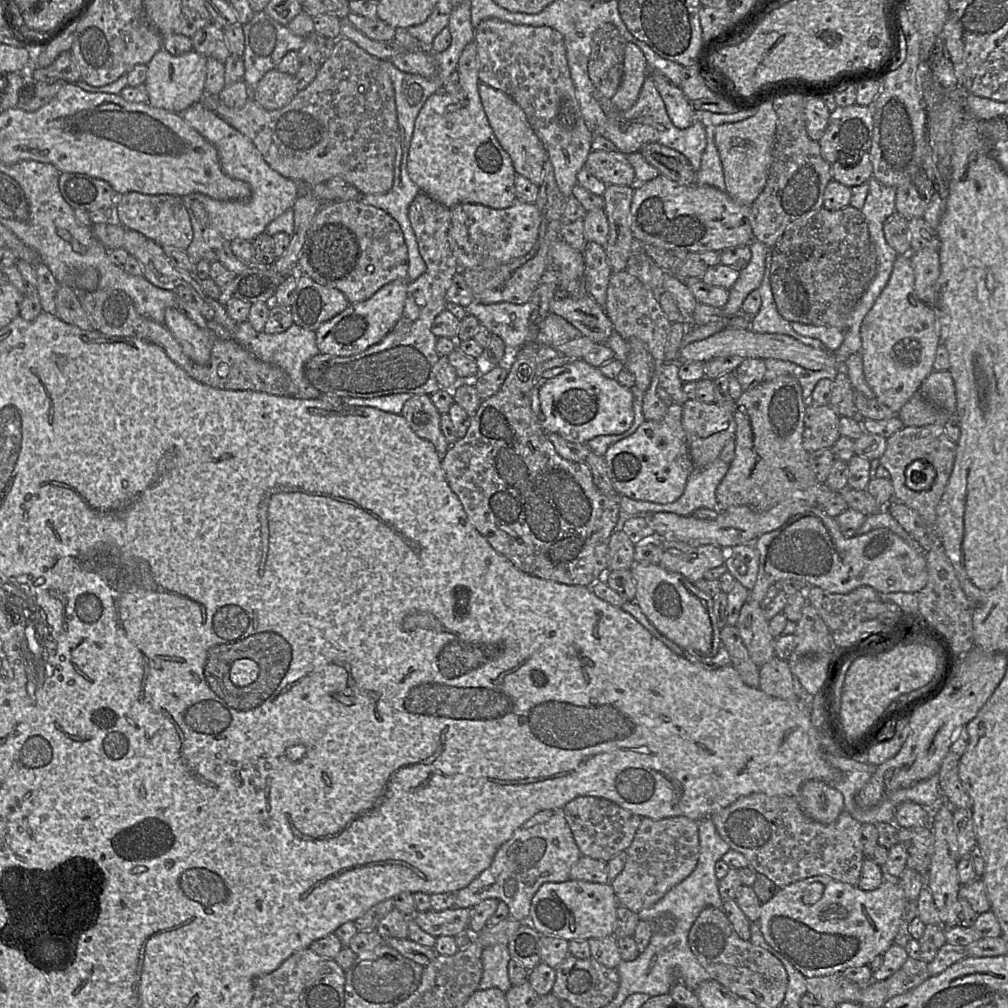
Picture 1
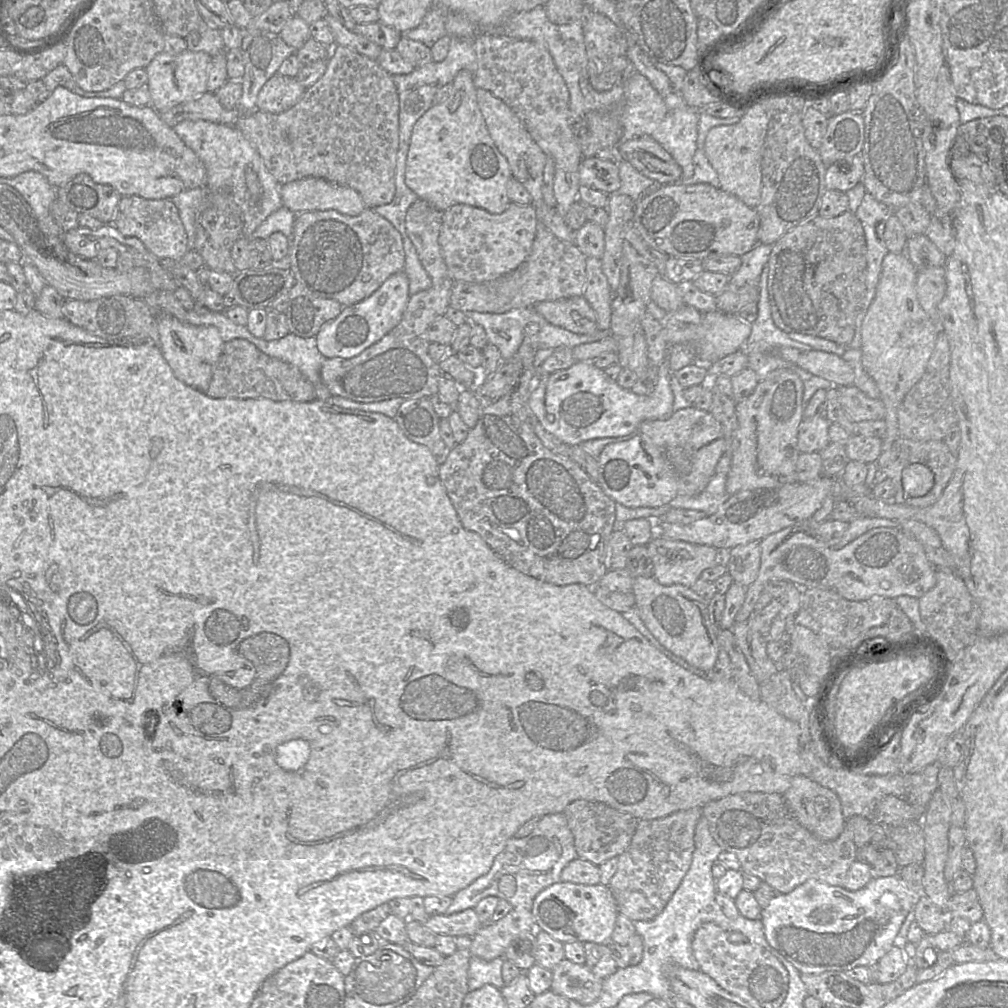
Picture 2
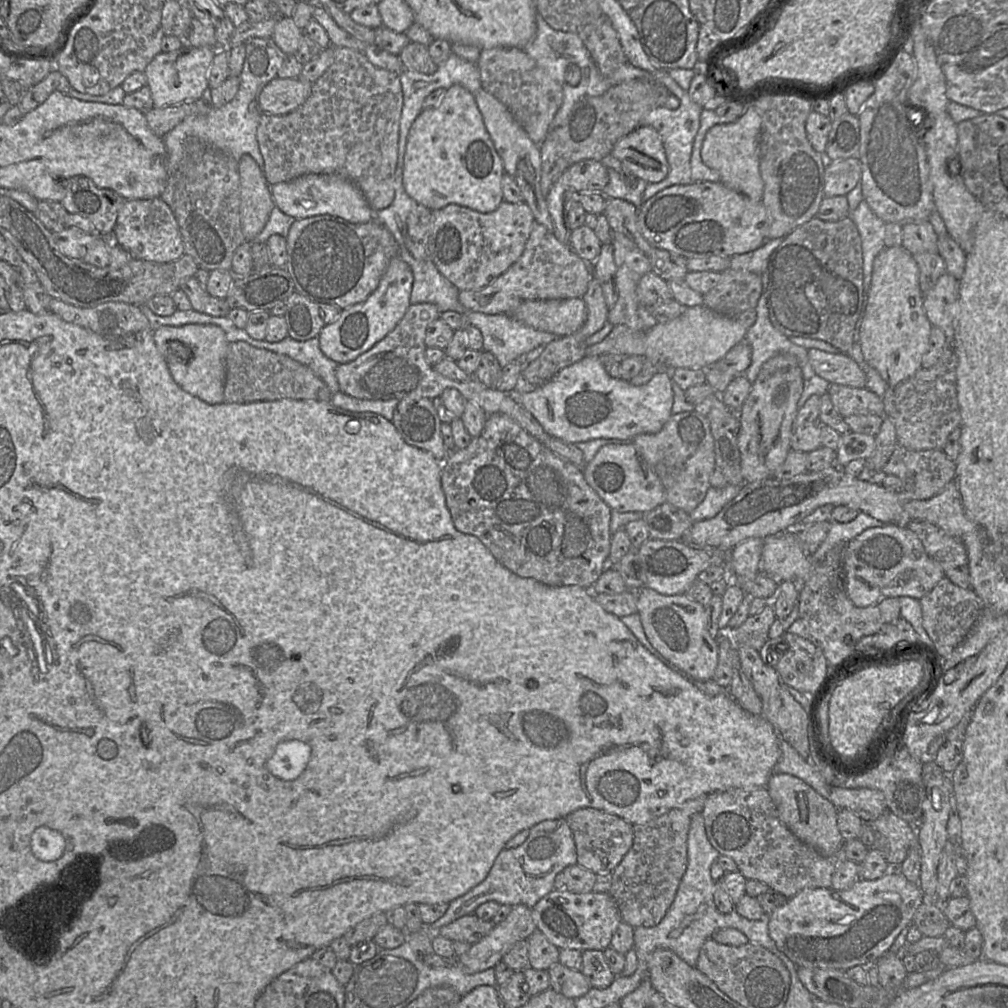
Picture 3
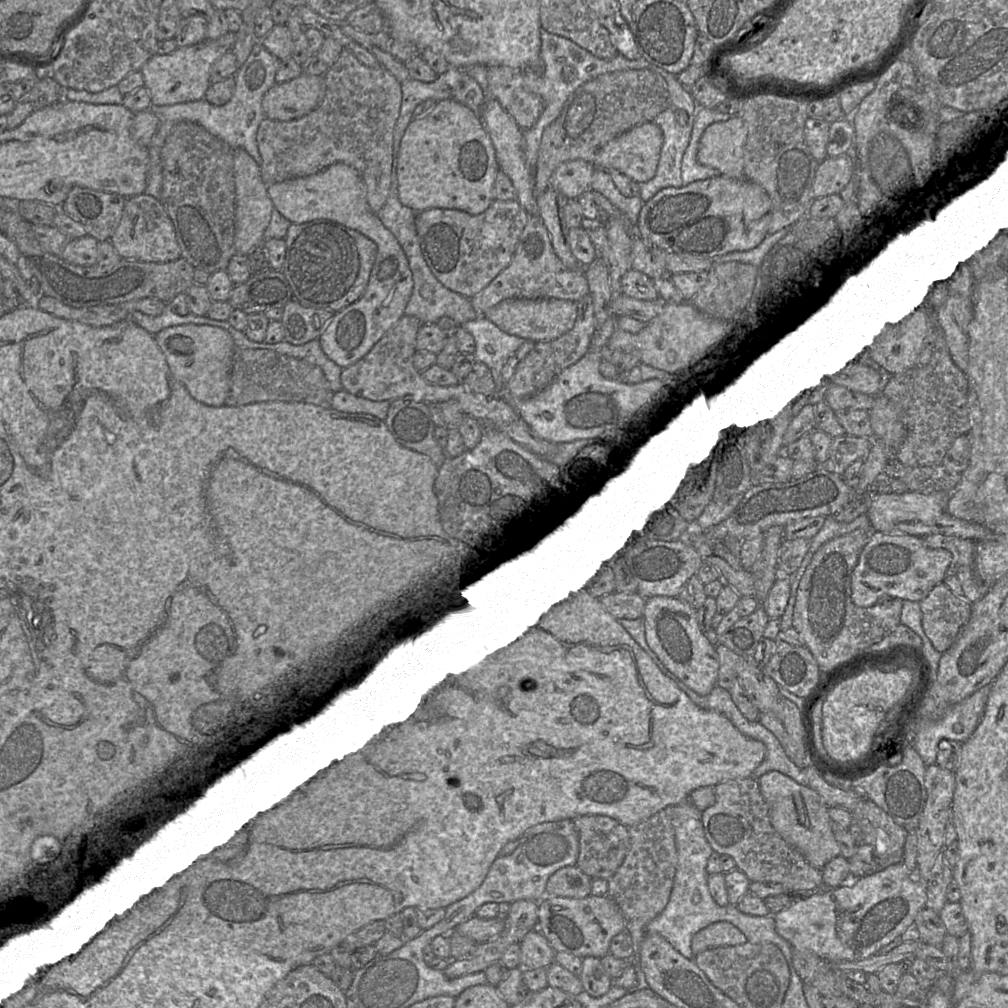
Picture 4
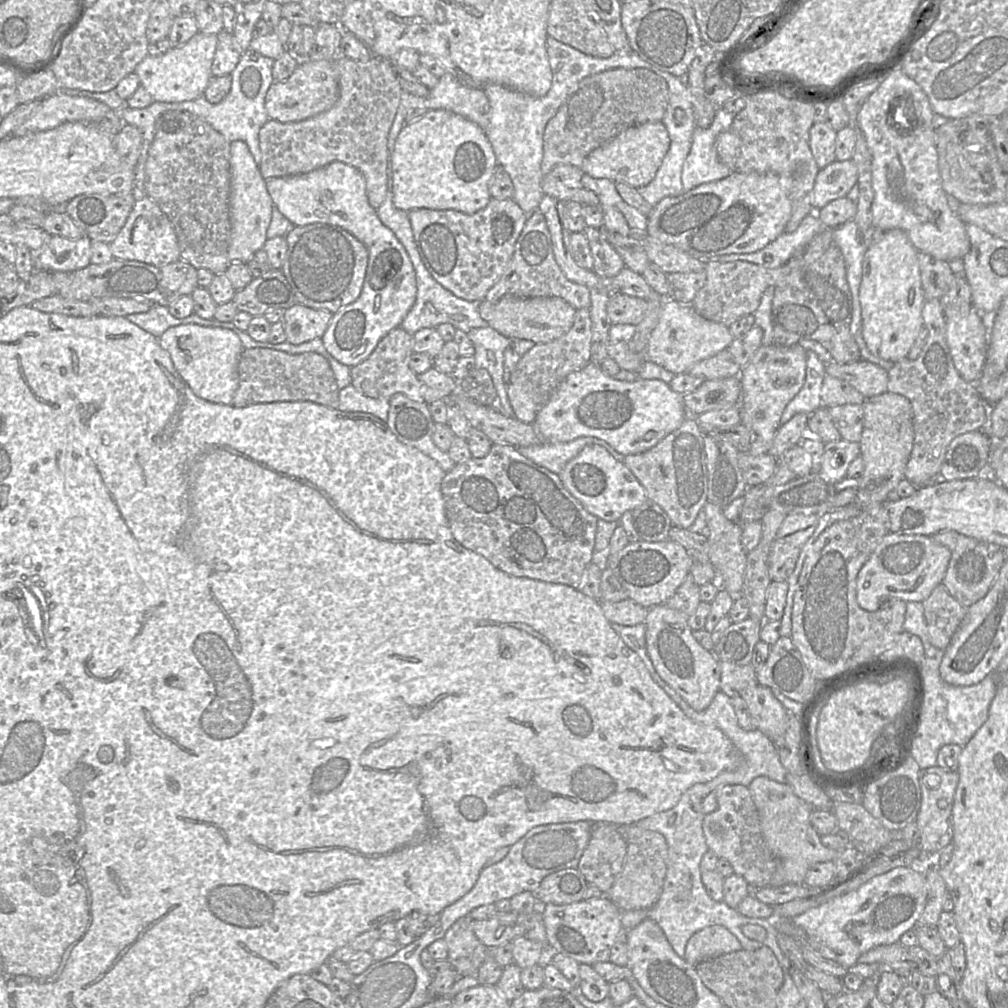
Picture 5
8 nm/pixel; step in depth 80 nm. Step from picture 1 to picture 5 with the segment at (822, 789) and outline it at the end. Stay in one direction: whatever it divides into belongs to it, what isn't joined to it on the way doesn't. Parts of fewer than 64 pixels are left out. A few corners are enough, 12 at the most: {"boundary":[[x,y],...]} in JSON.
{"boundary":[[789,785],[748,788],[777,862],[769,886],[803,884],[832,861],[812,808]]}

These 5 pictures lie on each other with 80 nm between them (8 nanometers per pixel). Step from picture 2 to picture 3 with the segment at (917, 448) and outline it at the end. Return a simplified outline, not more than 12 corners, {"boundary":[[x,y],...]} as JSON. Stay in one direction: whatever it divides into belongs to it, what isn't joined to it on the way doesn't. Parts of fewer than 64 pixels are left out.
{"boundary":[[897,445],[882,471],[902,482],[901,500],[928,500],[952,480],[941,449]]}

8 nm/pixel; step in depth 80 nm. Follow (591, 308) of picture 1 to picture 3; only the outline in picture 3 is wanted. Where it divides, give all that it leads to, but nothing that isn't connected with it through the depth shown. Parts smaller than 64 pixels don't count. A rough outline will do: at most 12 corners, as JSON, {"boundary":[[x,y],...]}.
{"boundary":[[583,297],[529,300],[511,315],[560,338],[582,328]]}

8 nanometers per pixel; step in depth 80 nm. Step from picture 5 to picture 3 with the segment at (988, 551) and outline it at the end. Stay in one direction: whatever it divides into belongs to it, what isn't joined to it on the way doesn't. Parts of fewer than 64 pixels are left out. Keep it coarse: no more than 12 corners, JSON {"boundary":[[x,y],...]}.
{"boundary":[[910,521],[945,577],[971,588],[968,554],[960,539],[928,522]]}

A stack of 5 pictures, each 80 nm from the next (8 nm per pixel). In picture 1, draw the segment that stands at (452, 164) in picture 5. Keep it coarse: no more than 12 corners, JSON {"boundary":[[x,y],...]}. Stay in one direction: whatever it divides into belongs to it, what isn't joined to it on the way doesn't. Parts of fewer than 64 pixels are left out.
{"boundary":[[477,46],[415,120],[410,180],[448,209],[505,209],[516,171],[485,115]]}

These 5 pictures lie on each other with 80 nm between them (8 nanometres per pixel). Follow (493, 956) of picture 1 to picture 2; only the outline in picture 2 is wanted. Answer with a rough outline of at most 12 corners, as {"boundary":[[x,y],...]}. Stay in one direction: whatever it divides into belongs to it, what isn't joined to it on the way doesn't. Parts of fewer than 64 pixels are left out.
{"boundary":[[472,956],[469,991],[485,985],[501,990],[504,957],[484,961]]}

